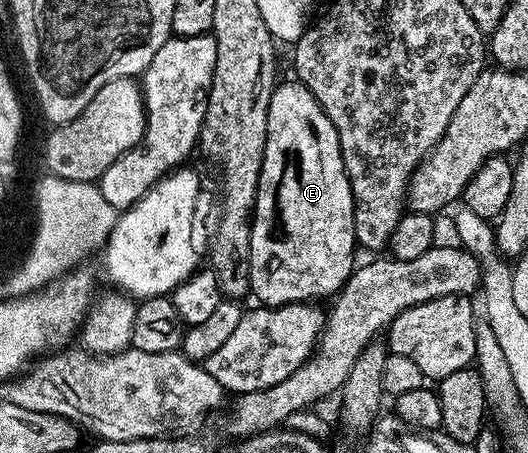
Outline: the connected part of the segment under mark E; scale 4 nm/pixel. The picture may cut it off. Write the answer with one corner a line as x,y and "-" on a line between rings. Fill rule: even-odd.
297,80
286,82
275,90
269,91
270,103
266,109
266,143
264,144
264,160
262,170
259,173
259,186
255,196
254,210
250,220
251,226
251,260
250,260
250,291
251,295
258,297
257,300
263,306
287,306
297,302
314,302
329,299
337,295
342,285
350,279
356,269
354,262
354,250
356,251
356,239
354,237
354,197
350,181
344,168
344,156
340,152
340,136
336,132
336,124
328,120
328,112
320,108
316,96
304,83

